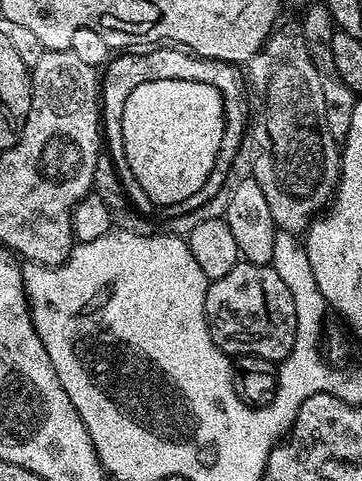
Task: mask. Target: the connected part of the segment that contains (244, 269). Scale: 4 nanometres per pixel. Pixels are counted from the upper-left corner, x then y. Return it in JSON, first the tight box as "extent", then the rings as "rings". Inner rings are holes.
{"extent":[205,260,297,364],"rings":[[[242,260],[229,274],[208,285],[205,313],[212,341],[229,356],[264,357],[278,364],[289,356],[296,341],[297,311],[294,300],[271,265]]]}

